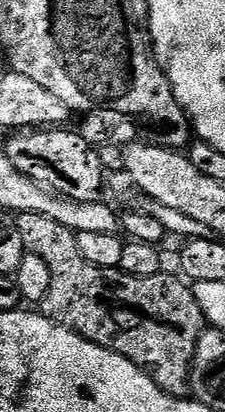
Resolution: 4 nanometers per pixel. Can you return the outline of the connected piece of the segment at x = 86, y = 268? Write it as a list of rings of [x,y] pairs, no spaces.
[[[23,213],[17,215],[16,220],[26,252],[43,260],[49,270],[49,287],[40,300],[40,314],[68,331],[76,331],[95,345],[118,351],[136,367],[146,371],[167,394],[188,396],[191,391],[191,356],[197,351],[197,338],[207,327],[205,315],[193,296],[192,286],[184,278],[176,279],[168,273],[135,277],[115,267],[91,265],[91,261],[79,253],[76,234],[59,225],[59,221],[51,221],[51,217],[43,217],[39,213]]]

